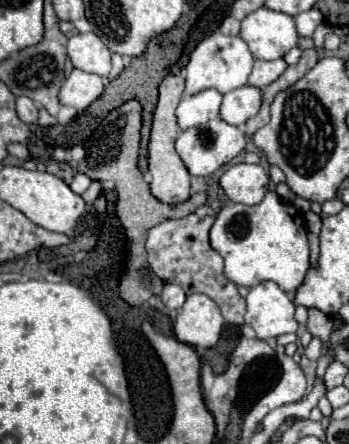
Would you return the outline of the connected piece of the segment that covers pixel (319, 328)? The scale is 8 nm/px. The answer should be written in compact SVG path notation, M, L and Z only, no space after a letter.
M308 309L308 323L306 323L308 331L318 337L320 341L324 341L324 345L330 341L330 333L332 333L332 319L328 315L324 315L318 309Z

